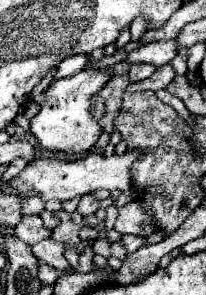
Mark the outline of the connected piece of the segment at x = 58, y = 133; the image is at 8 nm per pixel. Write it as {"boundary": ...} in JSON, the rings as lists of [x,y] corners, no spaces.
{"boundary":[[[85,68],[73,76],[57,80],[47,88],[45,104],[41,106],[39,114],[31,120],[31,134],[43,148],[49,150],[63,150],[63,152],[89,152],[97,138],[101,136],[103,128],[95,120],[95,96],[107,86],[113,78],[111,68]]]}

